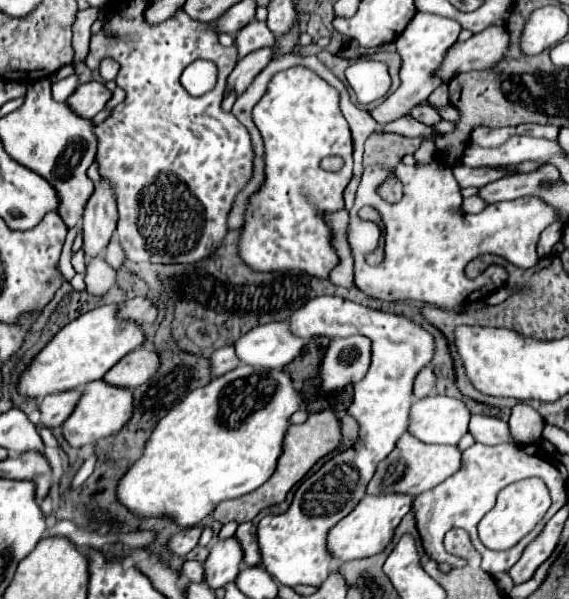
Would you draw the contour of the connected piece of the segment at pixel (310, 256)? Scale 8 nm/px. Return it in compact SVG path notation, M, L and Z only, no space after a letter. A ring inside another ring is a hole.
M290 67L272 77L266 95L254 107L252 117L266 145L266 185L250 199L244 233L240 237L240 257L256 271L276 271L274 265L282 263L280 269L302 269L310 275L326 277L338 263L338 255L330 245L330 231L322 213L344 207L342 191L352 179L352 137L350 127L338 109L338 91L310 69ZM332 155L346 161L338 173L320 169L320 161Z

